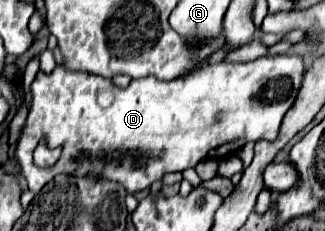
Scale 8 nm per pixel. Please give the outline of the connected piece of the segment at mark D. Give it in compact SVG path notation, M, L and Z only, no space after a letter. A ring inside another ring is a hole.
M276 54L276 56L264 56L264 58L258 58L254 62L220 62L220 64L208 64L200 70L196 70L194 74L186 76L186 78L178 78L178 80L170 80L170 82L164 82L164 80L158 80L154 76L148 76L148 78L140 78L140 80L132 80L126 88L114 88L114 94L116 94L116 100L114 104L108 108L108 110L102 110L98 104L96 104L96 94L100 88L106 88L106 82L102 76L94 76L94 74L86 74L86 72L76 72L76 70L70 70L70 68L64 68L64 66L56 66L54 72L48 76L48 74L42 74L38 72L34 82L32 82L32 108L30 108L30 114L28 114L28 120L26 120L26 126L22 130L22 136L20 136L20 142L18 142L18 148L16 148L16 156L18 156L18 162L22 164L22 174L28 182L28 188L36 194L46 182L50 182L56 174L74 174L74 176L82 176L82 178L108 178L108 180L114 180L114 182L120 182L130 194L136 194L144 188L150 188L152 182L156 180L162 180L164 174L168 172L182 172L186 168L192 168L196 166L198 162L206 160L206 158L224 158L226 154L236 154L246 142L256 142L256 140L276 140L278 138L278 132L280 132L280 124L282 124L282 118L284 114L290 110L290 106L294 104L296 96L298 96L298 90L300 90L300 84L302 84L302 78L304 78L304 62L298 54ZM40 138L46 138L48 140L48 146L50 148L62 148L62 156L60 160L56 162L56 166L52 168L38 168L34 166L32 162L32 152L36 148L36 144L40 142Z

